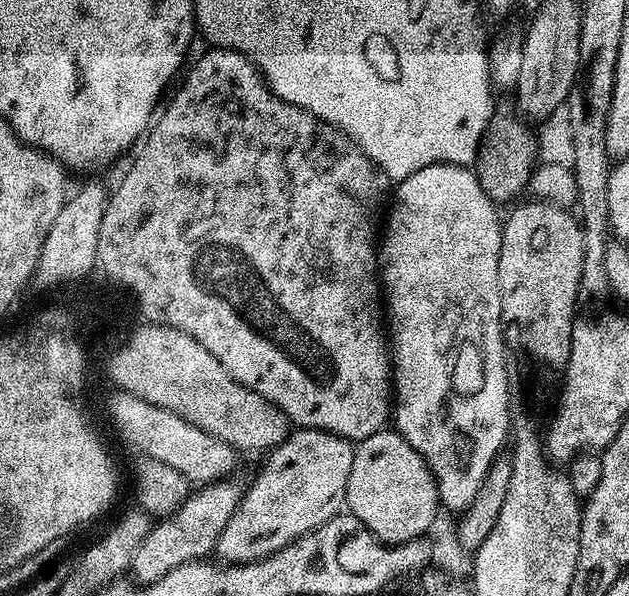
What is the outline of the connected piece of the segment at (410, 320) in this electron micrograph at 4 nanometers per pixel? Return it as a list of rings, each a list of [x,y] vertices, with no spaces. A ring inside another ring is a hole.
[[[432,164],[431,166],[423,166],[423,170],[415,170],[415,174],[411,174],[411,178],[400,181],[396,185],[395,191],[391,196],[391,205],[387,210],[387,219],[383,224],[383,235],[379,240],[379,251],[377,253],[377,262],[379,265],[379,276],[383,281],[383,304],[387,309],[387,340],[391,345],[391,388],[395,393],[395,420],[397,416],[397,424],[395,424],[396,431],[401,433],[401,437],[407,442],[411,442],[411,446],[416,452],[424,458],[427,466],[431,470],[431,474],[437,483],[437,499],[442,509],[450,508],[455,514],[461,514],[471,506],[472,499],[478,493],[479,488],[483,484],[484,476],[488,472],[488,468],[492,465],[499,453],[502,451],[504,444],[507,444],[507,437],[510,435],[510,416],[508,414],[508,380],[510,375],[510,365],[505,360],[507,357],[507,349],[505,345],[505,338],[502,332],[501,322],[501,295],[499,294],[499,250],[501,249],[501,229],[503,227],[502,217],[499,215],[498,205],[493,203],[491,198],[487,198],[487,194],[483,194],[483,186],[479,186],[477,181],[476,171],[472,167],[463,164]]]

